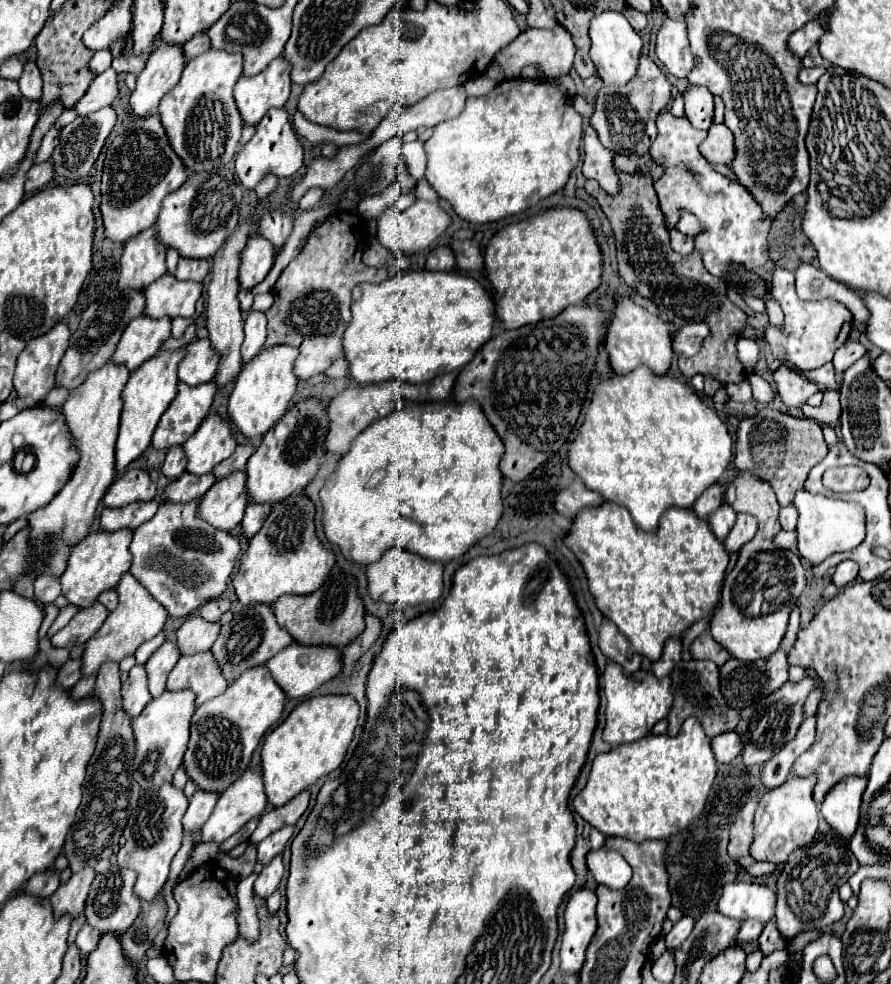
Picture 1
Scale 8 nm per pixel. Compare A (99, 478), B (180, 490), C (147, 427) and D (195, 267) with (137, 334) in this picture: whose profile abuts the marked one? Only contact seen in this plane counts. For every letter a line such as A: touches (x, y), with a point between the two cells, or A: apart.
A: touches (120, 365)
B: apart
C: touches (144, 362)
D: apart

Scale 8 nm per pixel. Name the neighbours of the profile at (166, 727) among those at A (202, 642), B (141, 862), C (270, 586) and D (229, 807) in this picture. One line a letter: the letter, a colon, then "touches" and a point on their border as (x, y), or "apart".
A: apart
B: touches (157, 787)
C: apart
D: apart

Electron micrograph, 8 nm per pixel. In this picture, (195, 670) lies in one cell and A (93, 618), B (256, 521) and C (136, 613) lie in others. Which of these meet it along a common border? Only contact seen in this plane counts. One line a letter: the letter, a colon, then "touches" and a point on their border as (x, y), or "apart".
A: apart
B: apart
C: apart

